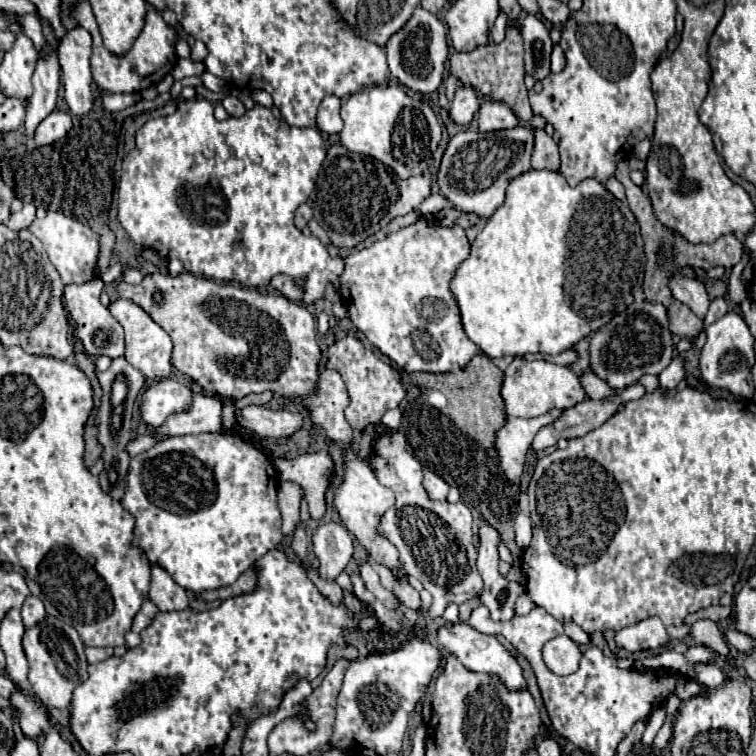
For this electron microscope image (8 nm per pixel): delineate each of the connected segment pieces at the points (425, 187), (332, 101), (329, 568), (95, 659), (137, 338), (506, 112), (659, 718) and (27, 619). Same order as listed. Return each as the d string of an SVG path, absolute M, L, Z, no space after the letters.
M337 143L327 149L325 173L321 167L317 177L317 193L311 207L315 211L315 219L329 233L331 243L335 247L353 249L357 243L383 229L393 217L407 215L417 209L421 201L431 195L431 185L433 177L429 173L401 179L393 169L385 167L385 163L351 153L347 147Z
M325 97L321 101L319 111L317 111L317 127L319 127L319 131L323 131L327 135L341 133L343 121L339 117L339 107L341 107L339 97Z
M323 523L313 529L313 553L321 561L321 575L333 581L353 555L353 537L341 523Z
M91 647L91 649L85 649L85 653L87 653L89 663L99 663L113 655L113 647L95 647L95 649Z
M117 299L115 303L109 305L109 311L121 323L121 327L125 329L125 359L149 379L169 377L173 373L173 363L171 363L173 343L171 343L171 337L139 305L135 305L127 299Z
M485 101L479 111L477 119L479 131L489 133L489 131L501 131L501 129L513 129L519 125L519 119L511 111L511 107L503 101Z
M666 702L657 707L649 718L649 722L643 733L641 744L643 747L648 747L652 744L657 732L664 723L666 717Z
M29 595L29 599L25 599L23 607L21 607L21 615L23 615L23 623L25 627L33 627L37 625L41 619L45 619L45 605L41 603L41 599Z

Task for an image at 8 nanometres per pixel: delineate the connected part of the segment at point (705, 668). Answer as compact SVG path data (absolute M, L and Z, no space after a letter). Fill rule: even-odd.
M699 665L695 671L697 671L697 681L703 683L705 687L719 687L725 683L725 675L719 667L715 665ZM701 667L701 669L699 669Z

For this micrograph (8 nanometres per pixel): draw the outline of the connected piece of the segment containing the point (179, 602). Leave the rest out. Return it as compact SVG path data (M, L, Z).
M159 565L151 567L149 599L159 607L159 611L183 611L189 607L187 591L179 587L173 577Z

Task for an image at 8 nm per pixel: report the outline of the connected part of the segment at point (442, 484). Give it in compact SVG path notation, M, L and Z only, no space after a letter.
M425 469L425 479L423 479L423 485L429 493L431 499L437 499L437 501L445 501L447 499L447 493L449 493L449 483L439 477L435 471L431 469Z

